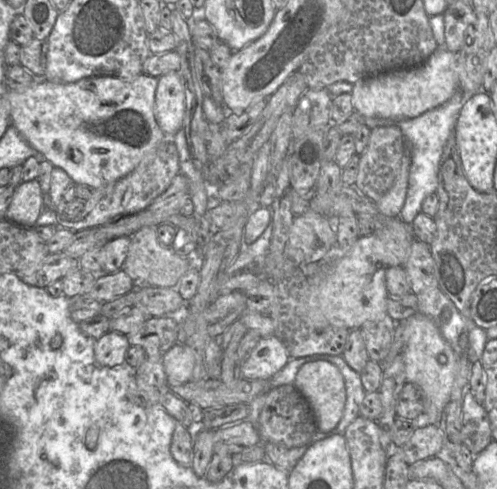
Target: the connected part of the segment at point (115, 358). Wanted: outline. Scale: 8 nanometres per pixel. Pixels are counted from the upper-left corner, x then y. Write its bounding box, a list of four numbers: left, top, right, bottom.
[94,331,130,367]

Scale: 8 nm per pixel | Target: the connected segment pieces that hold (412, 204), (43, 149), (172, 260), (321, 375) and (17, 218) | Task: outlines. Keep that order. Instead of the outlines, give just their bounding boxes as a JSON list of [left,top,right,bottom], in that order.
[[364,91,466,225],[4,73,166,189],[123,226,194,288],[294,360,346,430],[5,180,43,227]]

